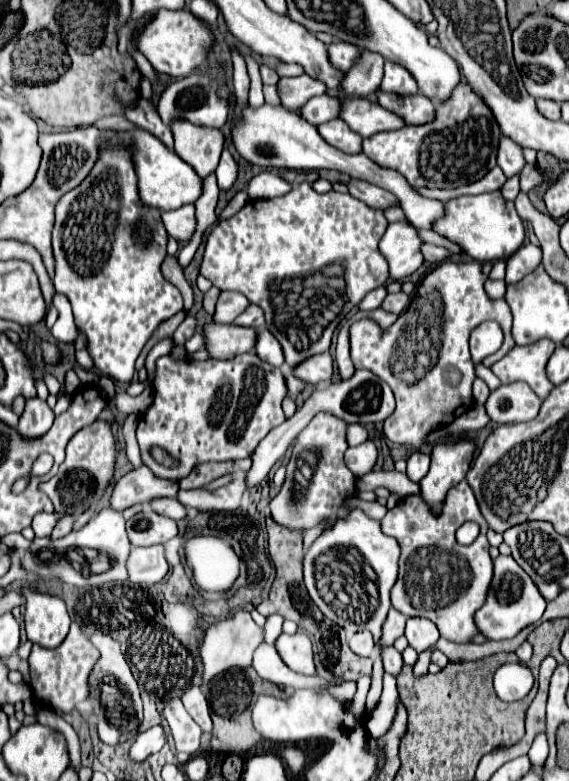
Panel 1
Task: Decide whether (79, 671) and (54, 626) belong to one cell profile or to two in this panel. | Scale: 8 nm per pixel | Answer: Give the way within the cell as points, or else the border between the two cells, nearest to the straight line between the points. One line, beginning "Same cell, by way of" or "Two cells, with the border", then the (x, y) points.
Two cells, with the border (34, 644), (41, 645), (45, 649), (59, 647), (65, 640), (65, 637), (67, 637), (71, 625)

